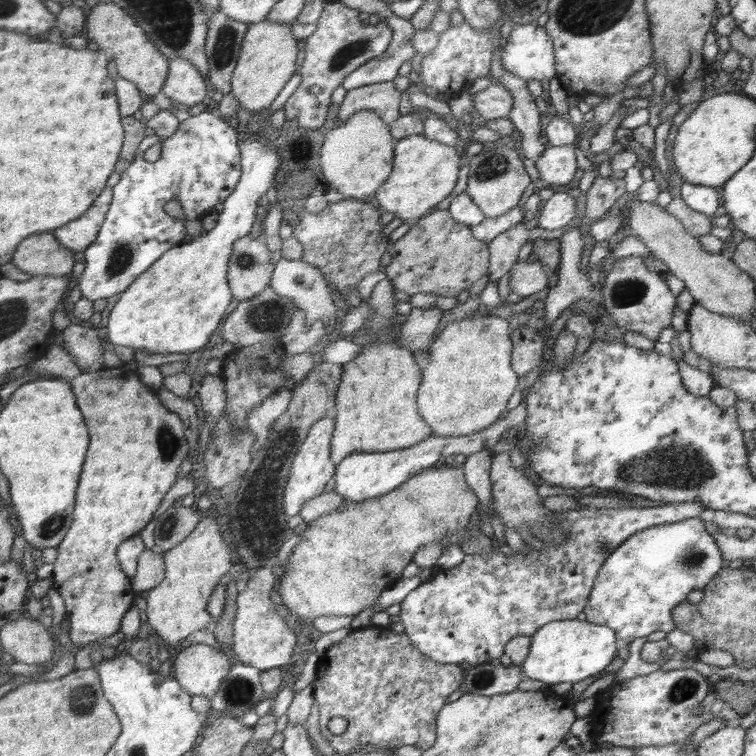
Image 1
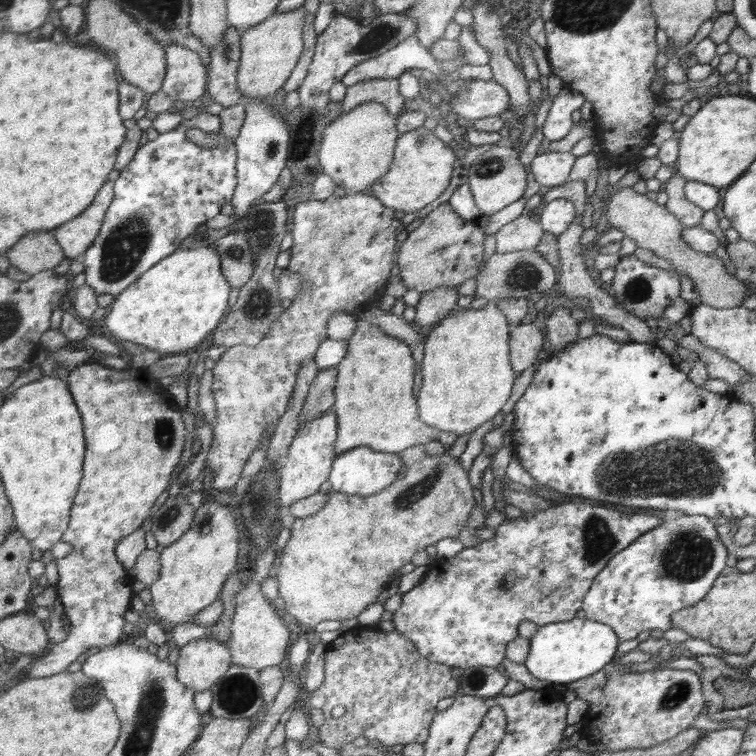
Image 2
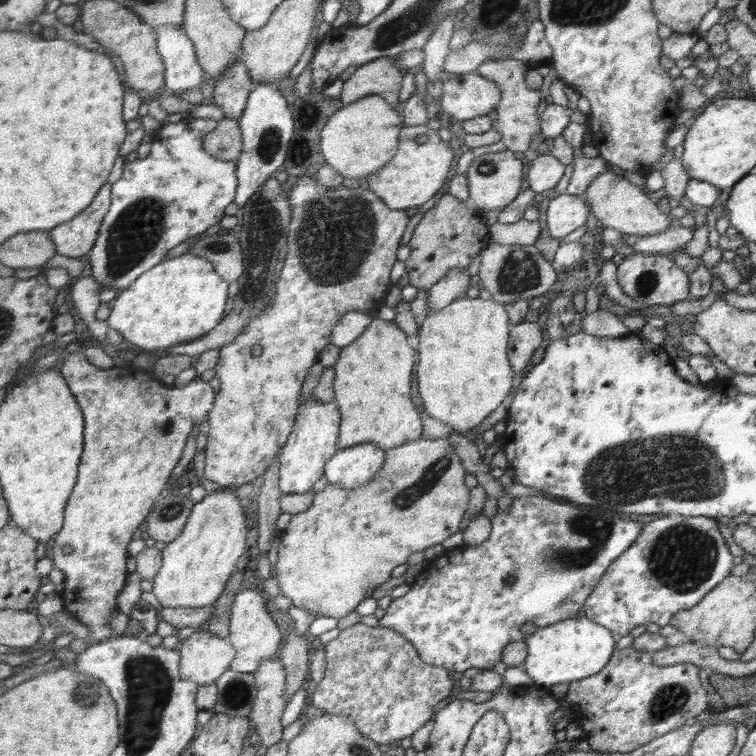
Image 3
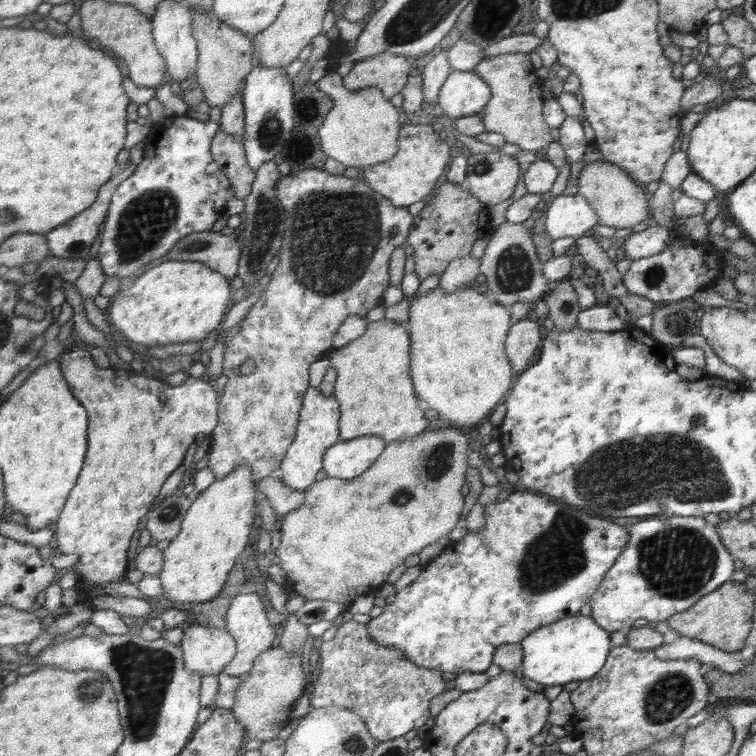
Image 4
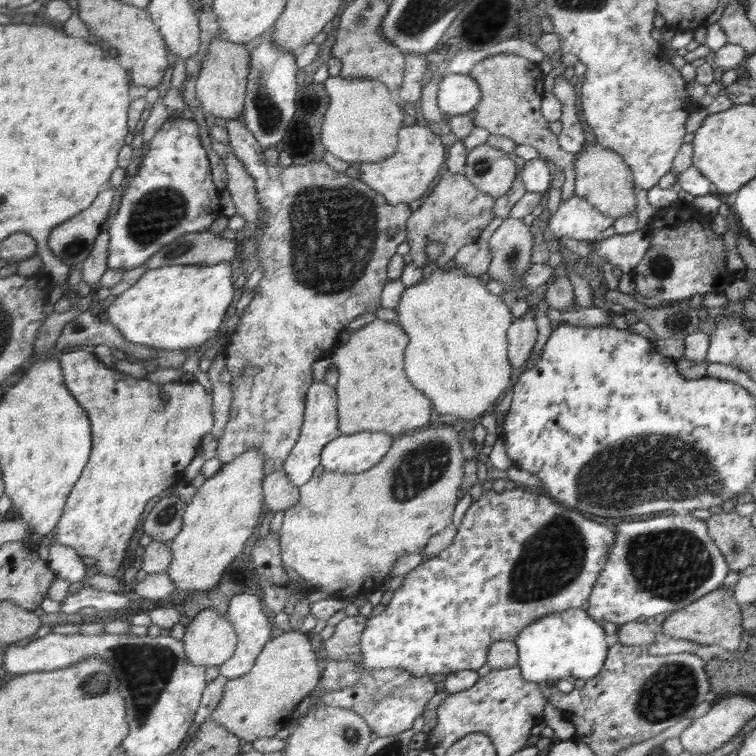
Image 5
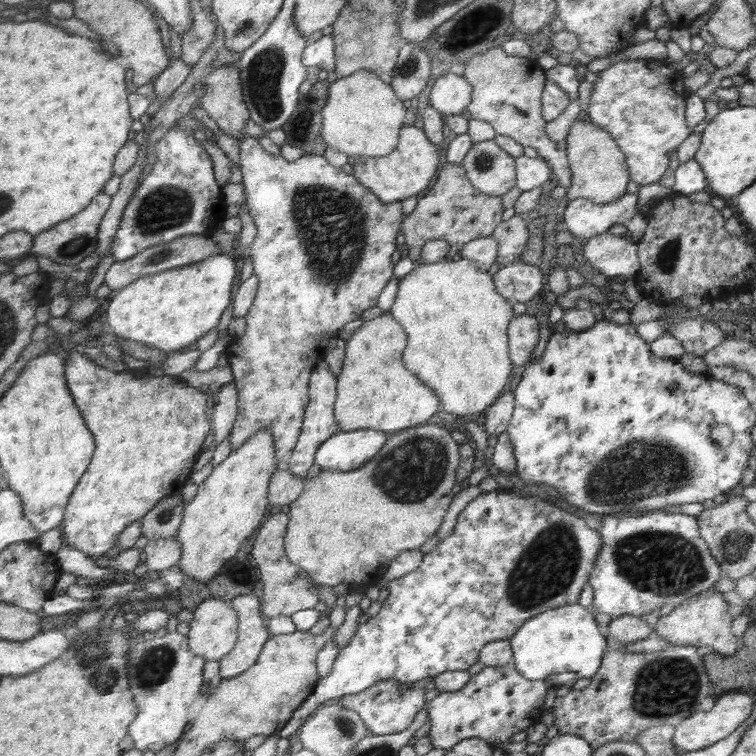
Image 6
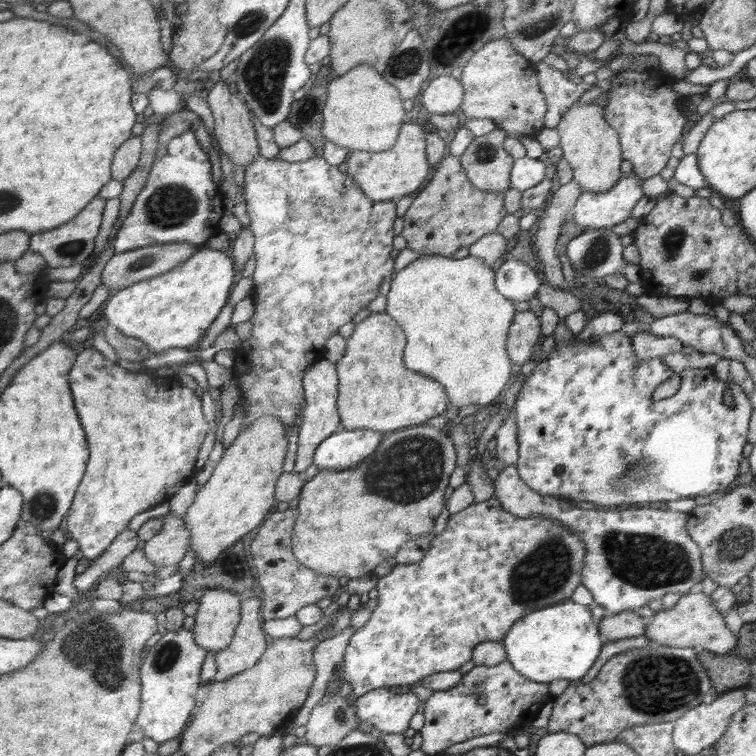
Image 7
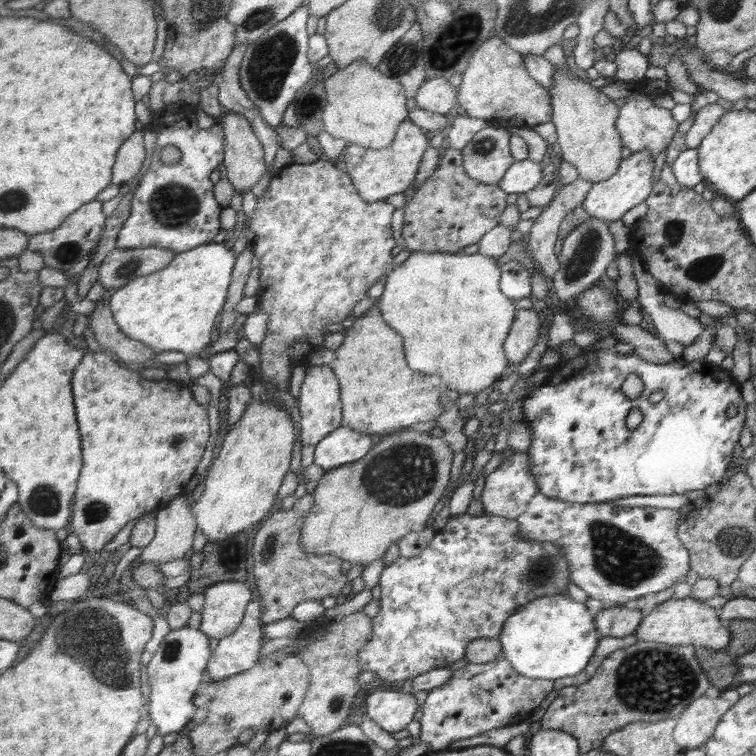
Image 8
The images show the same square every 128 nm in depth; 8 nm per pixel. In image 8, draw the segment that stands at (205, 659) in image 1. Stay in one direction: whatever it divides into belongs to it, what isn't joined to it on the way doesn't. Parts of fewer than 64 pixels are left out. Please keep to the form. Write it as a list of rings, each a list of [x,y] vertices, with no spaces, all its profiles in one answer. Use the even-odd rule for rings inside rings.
[[[222,581],[205,591],[206,606],[201,612],[202,629],[209,637],[224,639],[231,635],[241,624],[255,594],[238,581]]]

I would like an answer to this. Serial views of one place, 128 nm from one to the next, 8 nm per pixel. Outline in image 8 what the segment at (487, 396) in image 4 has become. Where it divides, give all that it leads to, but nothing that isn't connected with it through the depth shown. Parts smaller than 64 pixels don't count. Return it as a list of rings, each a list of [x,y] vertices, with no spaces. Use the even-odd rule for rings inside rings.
[[[411,251],[408,258],[398,268],[393,268],[386,275],[384,291],[377,298],[377,306],[380,308],[381,316],[389,323],[390,328],[396,329],[398,333],[401,333],[405,337],[406,360],[411,369],[422,374],[436,374],[441,376],[448,390],[457,392],[459,396],[464,396],[464,394],[470,394],[472,396],[472,394],[478,394],[480,390],[492,386],[494,380],[500,380],[504,368],[508,366],[507,356],[504,356],[505,350],[502,350],[502,342],[505,342],[510,327],[514,324],[516,312],[518,312],[519,307],[518,303],[515,303],[516,300],[510,299],[505,295],[505,292],[502,292],[501,280],[502,265],[499,265],[497,259],[491,256],[486,256],[478,252],[466,255],[463,252],[448,254]]]

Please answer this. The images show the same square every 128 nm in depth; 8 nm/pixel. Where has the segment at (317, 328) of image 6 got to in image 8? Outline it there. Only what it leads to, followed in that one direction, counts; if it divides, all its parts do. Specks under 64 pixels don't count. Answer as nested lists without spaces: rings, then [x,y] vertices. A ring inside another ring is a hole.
[[[318,159],[310,164],[301,164],[292,162],[286,167],[283,167],[280,171],[271,177],[270,184],[266,189],[266,192],[257,197],[257,206],[254,210],[254,214],[250,219],[250,230],[254,233],[253,242],[251,248],[253,254],[260,257],[260,265],[258,268],[261,270],[260,274],[260,287],[257,291],[258,298],[260,299],[259,310],[264,310],[268,314],[270,322],[268,323],[268,330],[266,337],[260,347],[259,353],[261,356],[260,370],[262,370],[262,376],[264,380],[260,380],[260,383],[264,386],[266,384],[275,385],[278,391],[286,390],[290,386],[290,370],[292,366],[306,354],[314,354],[314,348],[318,348],[322,342],[324,342],[324,334],[322,328],[328,326],[328,324],[342,323],[344,318],[350,314],[350,310],[354,308],[354,305],[368,296],[368,290],[370,286],[376,283],[376,280],[380,276],[388,275],[393,270],[394,260],[392,260],[392,248],[396,246],[394,244],[394,238],[392,238],[392,206],[386,201],[370,202],[366,201],[360,193],[357,191],[356,186],[352,182],[352,178],[348,173],[344,173],[336,169],[334,163],[328,161],[322,161]]]

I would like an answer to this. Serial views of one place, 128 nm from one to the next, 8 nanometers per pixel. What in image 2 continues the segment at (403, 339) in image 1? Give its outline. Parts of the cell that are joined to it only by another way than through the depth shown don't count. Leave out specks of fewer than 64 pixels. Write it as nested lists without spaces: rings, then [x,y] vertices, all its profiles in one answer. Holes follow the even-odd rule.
[[[438,287],[432,291],[421,293],[420,300],[415,306],[414,324],[418,324],[418,326],[438,324],[457,306],[458,295],[457,287]]]

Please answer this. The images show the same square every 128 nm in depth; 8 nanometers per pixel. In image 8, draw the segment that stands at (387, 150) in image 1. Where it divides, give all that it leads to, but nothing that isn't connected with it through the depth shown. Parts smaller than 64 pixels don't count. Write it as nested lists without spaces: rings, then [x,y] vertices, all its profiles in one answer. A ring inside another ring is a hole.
[[[364,59],[336,69],[324,82],[327,103],[323,108],[322,122],[332,136],[352,144],[371,149],[386,148],[394,140],[402,120],[408,116],[404,86],[394,77],[386,76]]]

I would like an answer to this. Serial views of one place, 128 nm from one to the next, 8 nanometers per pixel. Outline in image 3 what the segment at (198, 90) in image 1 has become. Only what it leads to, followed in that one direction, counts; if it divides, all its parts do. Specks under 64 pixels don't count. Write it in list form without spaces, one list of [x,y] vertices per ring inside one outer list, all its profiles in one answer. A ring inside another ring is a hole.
[[[180,25],[157,28],[158,47],[167,66],[166,89],[182,92],[196,88],[204,82],[205,68],[197,54],[197,45],[189,38],[187,30]]]

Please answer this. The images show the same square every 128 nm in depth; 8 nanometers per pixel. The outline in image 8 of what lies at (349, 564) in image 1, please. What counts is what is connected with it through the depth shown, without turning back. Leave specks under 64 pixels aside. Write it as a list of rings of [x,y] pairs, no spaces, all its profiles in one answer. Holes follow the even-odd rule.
[[[401,430],[373,448],[363,459],[344,467],[325,471],[319,480],[314,495],[314,504],[305,521],[301,534],[301,545],[307,553],[334,555],[341,561],[351,562],[354,572],[364,570],[374,560],[384,557],[391,544],[398,543],[406,535],[424,529],[424,522],[430,518],[438,504],[446,484],[450,482],[452,452],[440,437],[429,433]]]

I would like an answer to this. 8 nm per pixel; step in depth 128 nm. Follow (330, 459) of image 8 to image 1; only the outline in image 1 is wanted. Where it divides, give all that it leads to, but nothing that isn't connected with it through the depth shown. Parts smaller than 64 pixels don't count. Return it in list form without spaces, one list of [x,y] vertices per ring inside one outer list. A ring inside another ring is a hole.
[[[524,404],[516,406],[510,410],[506,418],[498,420],[492,427],[485,431],[472,433],[466,436],[438,436],[432,435],[423,440],[421,444],[416,444],[410,448],[395,449],[385,452],[354,452],[353,455],[346,456],[337,466],[337,474],[334,475],[336,491],[345,499],[360,502],[366,499],[374,499],[386,495],[390,491],[404,484],[408,479],[420,474],[426,468],[433,468],[440,458],[447,458],[452,455],[465,455],[466,457],[476,452],[489,450],[504,438],[504,431],[512,427],[521,429],[526,420],[526,408]]]

